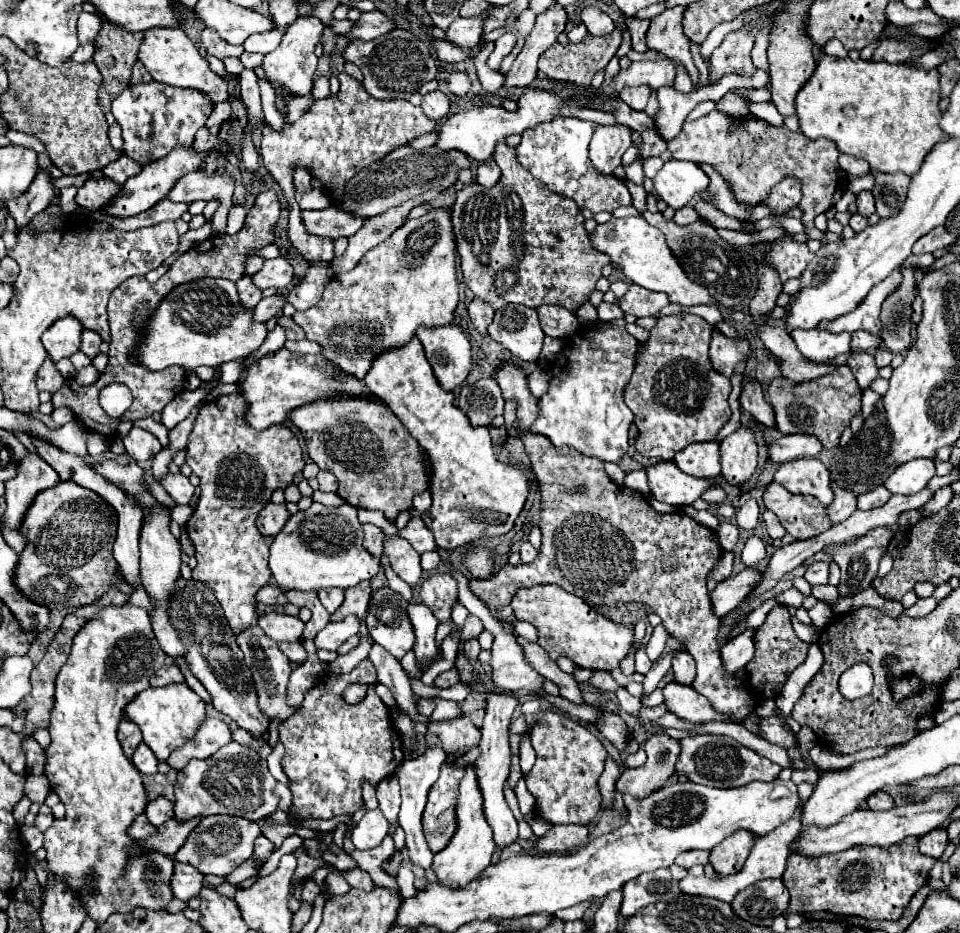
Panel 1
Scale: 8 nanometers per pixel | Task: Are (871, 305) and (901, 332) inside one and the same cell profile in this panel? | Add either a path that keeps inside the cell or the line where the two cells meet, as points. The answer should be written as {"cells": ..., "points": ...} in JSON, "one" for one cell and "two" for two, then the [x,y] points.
{"cells":"two","points":[[880,336],[883,329],[879,318],[880,309],[884,299],[895,292],[902,282],[900,268]]}

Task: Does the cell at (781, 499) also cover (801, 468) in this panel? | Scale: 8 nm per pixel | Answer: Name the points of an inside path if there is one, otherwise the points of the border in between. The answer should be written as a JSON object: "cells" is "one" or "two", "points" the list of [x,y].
{"cells":"two","points":[[774,481],[777,481],[778,483],[780,483],[780,485],[783,485],[790,493],[813,495],[814,497],[817,497],[824,505],[827,506]]}

